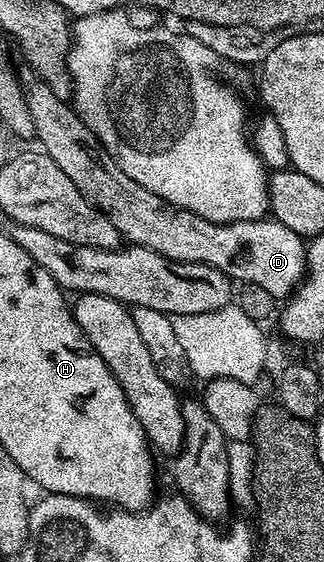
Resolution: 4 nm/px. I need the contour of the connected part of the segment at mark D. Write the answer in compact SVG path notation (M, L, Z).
M40 81L26 82L23 90L31 113L32 134L37 135L40 150L67 173L71 185L95 209L99 209L115 225L122 240L146 247L180 263L206 263L219 269L237 283L263 285L274 300L281 301L293 294L305 278L307 243L287 225L272 217L216 223L207 221L182 207L165 203L151 189L143 189L139 181L131 181L123 169L107 153L107 149L87 129L87 125L66 100L51 93L51 85Z

